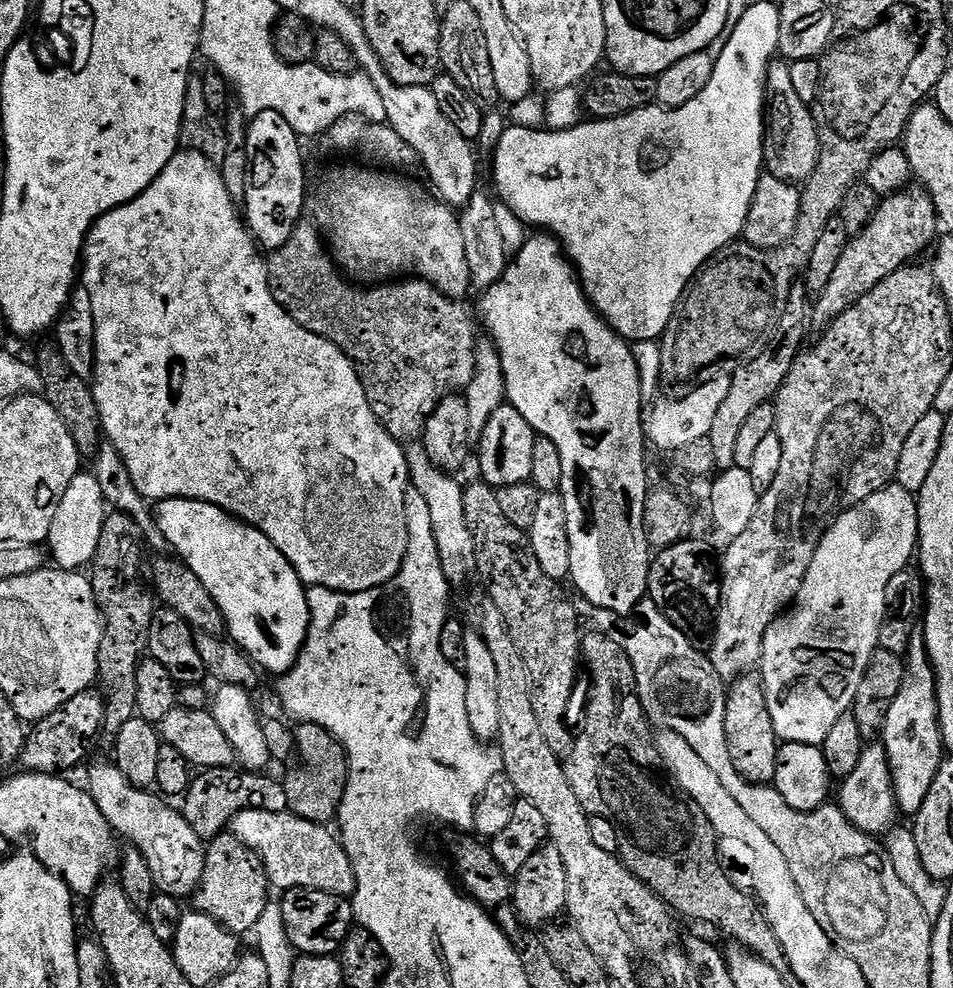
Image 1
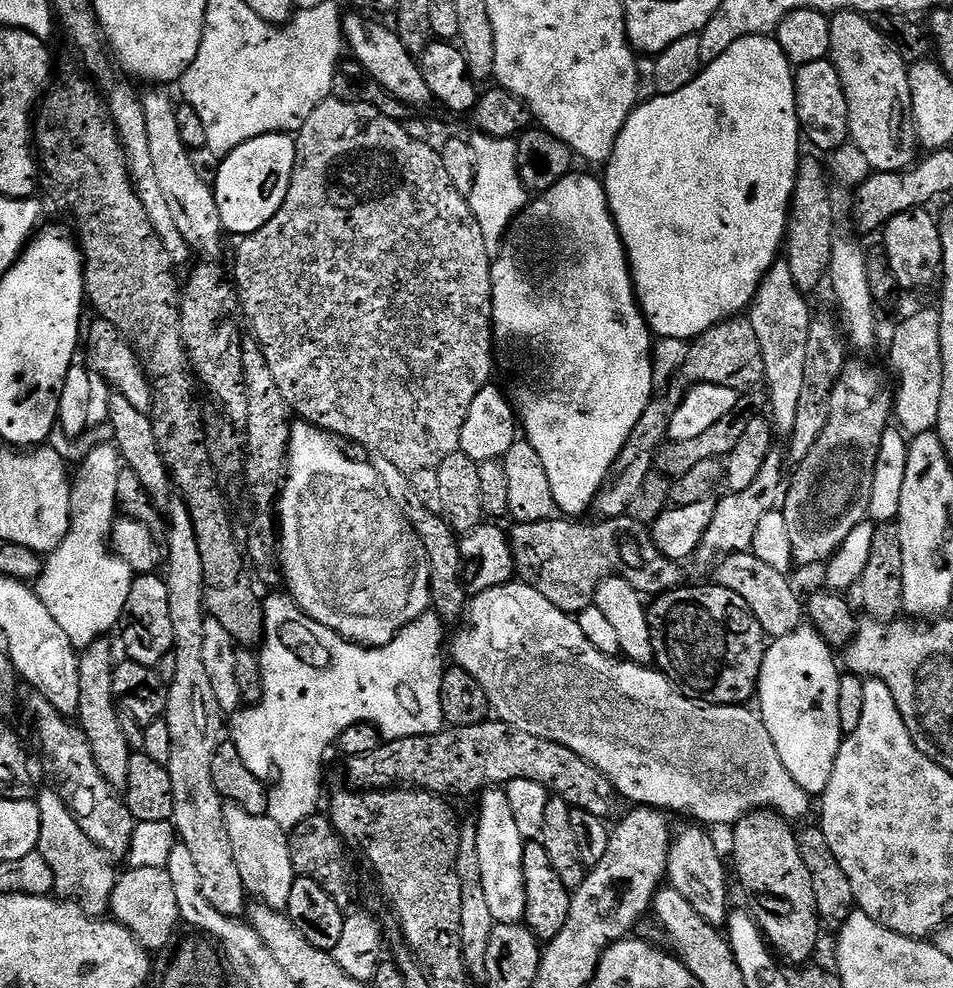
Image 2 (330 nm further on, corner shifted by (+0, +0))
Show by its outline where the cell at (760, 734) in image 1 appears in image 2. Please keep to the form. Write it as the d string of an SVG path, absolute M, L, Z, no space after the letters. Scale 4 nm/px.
M761 810L750 812L741 820L737 820L731 832L732 860L736 863L734 876L735 879L736 876L740 879L745 894L749 896L747 907L755 916L757 926L764 933L764 939L785 961L787 961L786 959L789 960L789 965L807 965L811 961L808 959L816 952L816 943L820 940L822 921L820 912L816 909L812 875L810 870L806 870L806 862L802 862L802 850L800 849L797 829L785 820L779 812Z

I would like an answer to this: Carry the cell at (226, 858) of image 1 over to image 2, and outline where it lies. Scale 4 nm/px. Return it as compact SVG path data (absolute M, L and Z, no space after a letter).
M134 868L117 879L112 895L111 919L136 935L136 939L149 953L167 949L173 943L172 931L181 927L178 898L174 898L174 886L167 868Z

